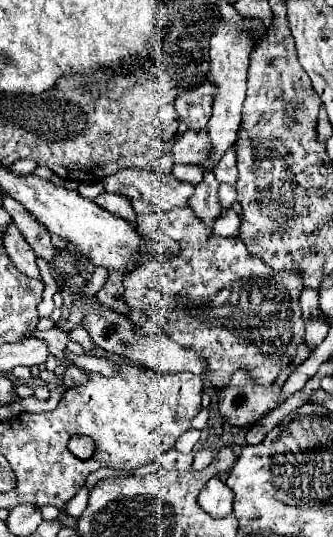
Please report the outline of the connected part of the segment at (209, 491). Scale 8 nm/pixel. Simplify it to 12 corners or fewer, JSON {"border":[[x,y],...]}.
{"border":[[211,478],[197,502],[213,518],[233,512],[233,498],[225,482]]}

